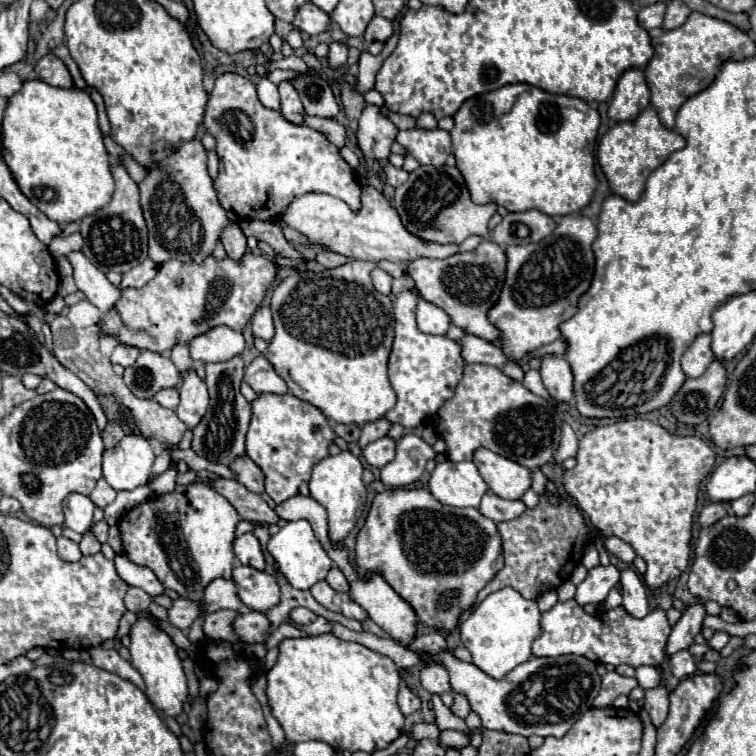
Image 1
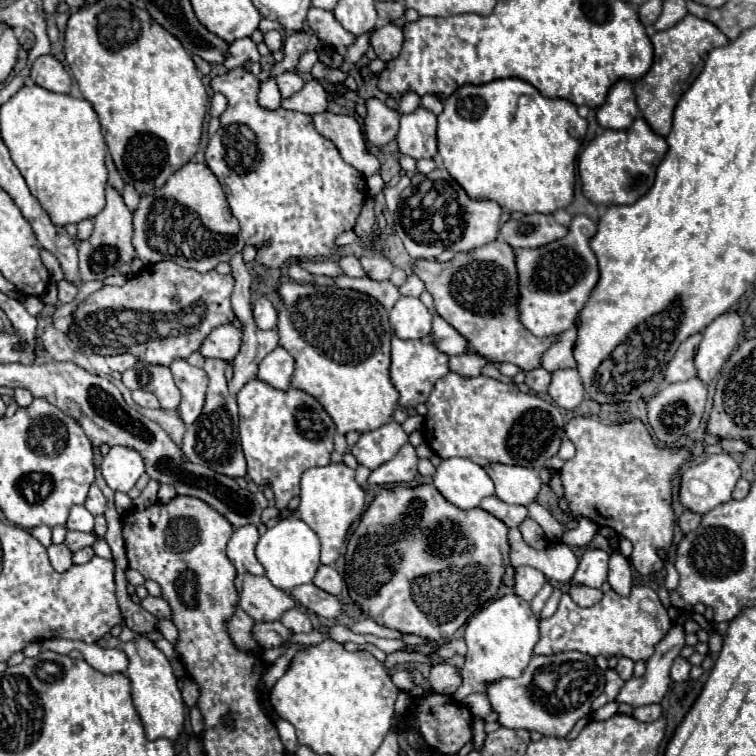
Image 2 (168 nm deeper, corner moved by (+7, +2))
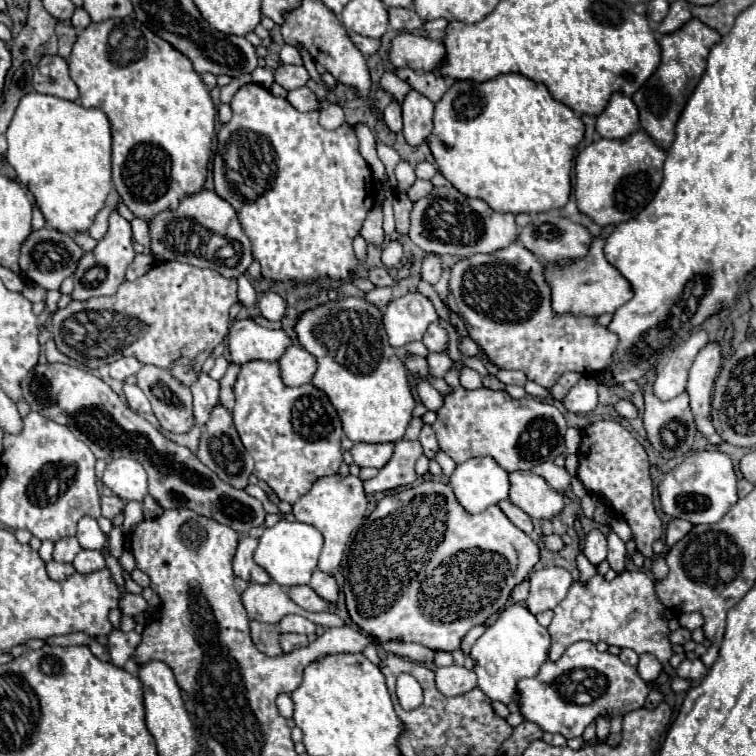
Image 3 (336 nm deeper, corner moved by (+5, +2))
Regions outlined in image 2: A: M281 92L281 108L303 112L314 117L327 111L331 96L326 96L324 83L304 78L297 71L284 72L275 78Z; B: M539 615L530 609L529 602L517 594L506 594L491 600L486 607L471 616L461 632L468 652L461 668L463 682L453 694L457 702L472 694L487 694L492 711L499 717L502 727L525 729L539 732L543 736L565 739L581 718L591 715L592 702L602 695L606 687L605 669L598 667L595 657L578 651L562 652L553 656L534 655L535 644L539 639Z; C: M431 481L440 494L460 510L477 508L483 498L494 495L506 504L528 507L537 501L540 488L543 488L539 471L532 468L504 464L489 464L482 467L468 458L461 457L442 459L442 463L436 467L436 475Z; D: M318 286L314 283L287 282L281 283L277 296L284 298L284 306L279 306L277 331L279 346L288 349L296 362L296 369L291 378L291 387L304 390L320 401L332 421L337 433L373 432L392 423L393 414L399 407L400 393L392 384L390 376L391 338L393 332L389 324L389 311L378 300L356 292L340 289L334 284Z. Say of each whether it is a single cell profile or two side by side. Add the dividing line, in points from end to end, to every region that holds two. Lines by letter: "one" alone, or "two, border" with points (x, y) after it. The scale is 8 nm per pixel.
A: two, border (306, 79), (298, 91), (283, 99)
B: two, border (533, 654), (520, 675), (501, 678), (493, 683), (486, 693)
C: two, border (485, 467), (485, 471), (493, 481), (495, 494)
D: one

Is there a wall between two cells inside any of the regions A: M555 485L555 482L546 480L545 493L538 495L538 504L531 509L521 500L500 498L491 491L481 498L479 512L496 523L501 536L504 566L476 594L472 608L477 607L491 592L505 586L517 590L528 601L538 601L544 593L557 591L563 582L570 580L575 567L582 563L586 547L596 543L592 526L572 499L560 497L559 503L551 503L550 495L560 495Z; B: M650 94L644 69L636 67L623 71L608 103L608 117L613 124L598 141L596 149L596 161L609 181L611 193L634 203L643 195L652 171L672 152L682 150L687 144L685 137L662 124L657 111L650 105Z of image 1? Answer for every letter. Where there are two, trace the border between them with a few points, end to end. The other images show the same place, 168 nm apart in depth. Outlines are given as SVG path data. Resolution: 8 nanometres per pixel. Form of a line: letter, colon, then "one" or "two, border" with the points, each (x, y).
A: two, border (527, 508), (515, 517), (496, 523)
B: two, border (650, 105), (643, 108), (629, 120), (613, 123)

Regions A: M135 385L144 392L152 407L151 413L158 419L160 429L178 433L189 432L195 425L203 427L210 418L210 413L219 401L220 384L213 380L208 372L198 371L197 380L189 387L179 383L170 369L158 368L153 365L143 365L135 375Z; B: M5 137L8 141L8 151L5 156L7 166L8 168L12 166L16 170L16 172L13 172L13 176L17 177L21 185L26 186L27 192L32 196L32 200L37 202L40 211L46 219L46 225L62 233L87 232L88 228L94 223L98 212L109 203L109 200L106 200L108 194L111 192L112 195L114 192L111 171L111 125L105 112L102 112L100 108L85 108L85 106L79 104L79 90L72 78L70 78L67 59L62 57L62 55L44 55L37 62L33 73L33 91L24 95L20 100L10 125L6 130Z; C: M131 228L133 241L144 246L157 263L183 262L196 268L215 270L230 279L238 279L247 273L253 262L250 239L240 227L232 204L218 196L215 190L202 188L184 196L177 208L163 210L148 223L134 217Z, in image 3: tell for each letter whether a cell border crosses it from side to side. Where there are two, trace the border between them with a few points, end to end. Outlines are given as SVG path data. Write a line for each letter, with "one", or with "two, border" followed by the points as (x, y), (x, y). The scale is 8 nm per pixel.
A: two, border (189, 386), (192, 405), (195, 424)
B: two, border (33, 91), (56, 95), (78, 101)
C: two, border (148, 223), (148, 237), (148, 251)

